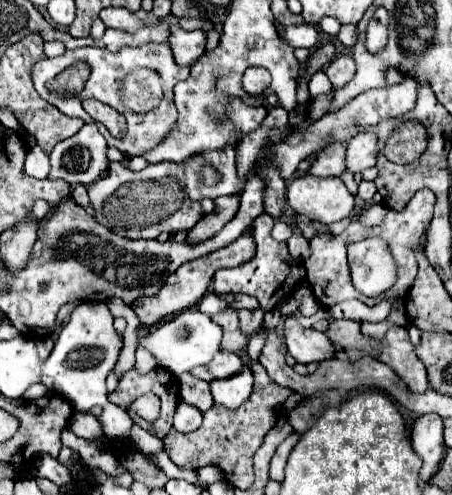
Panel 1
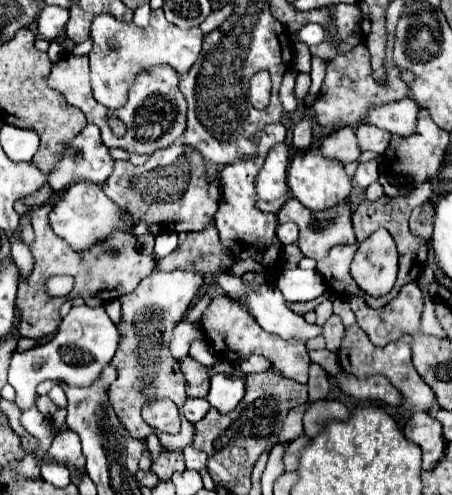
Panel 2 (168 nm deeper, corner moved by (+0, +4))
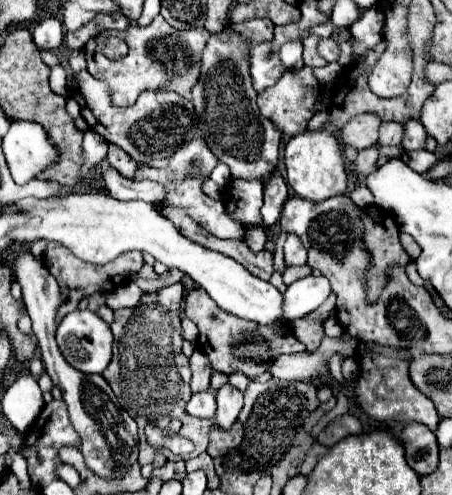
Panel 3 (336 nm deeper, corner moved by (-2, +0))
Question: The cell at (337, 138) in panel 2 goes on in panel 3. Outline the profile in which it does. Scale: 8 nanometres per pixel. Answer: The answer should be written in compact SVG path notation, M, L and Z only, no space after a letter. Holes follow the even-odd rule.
M359 114L351 118L341 128L341 144L351 146L355 150L365 150L377 144L377 126L381 124L379 118L373 118L373 114Z

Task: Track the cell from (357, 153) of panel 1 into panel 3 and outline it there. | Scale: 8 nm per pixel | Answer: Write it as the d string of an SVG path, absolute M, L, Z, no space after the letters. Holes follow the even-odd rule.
M383 122L379 128L379 146L397 146L401 142L401 124Z

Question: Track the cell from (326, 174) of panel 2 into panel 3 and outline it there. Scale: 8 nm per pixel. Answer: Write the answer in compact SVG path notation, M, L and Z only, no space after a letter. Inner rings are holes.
M309 130L291 138L285 146L287 184L297 196L309 202L323 202L327 198L347 192L347 174L343 166L343 152L337 138L327 130Z

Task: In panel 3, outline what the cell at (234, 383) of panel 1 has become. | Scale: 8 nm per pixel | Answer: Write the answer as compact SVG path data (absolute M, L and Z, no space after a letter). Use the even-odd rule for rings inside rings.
M229 382L223 384L215 394L215 400L217 400L217 414L215 414L215 422L217 426L221 428L231 428L233 422L237 420L237 414L241 412L243 408L243 394L231 386Z

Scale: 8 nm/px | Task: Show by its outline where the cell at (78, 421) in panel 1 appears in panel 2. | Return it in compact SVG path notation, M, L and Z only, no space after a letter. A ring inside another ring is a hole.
M63 430L63 432L55 434L53 444L47 450L47 458L51 458L51 462L61 462L67 468L69 466L75 466L75 468L85 466L79 436L75 432L71 432L71 430ZM53 446L55 446L55 452L53 452Z

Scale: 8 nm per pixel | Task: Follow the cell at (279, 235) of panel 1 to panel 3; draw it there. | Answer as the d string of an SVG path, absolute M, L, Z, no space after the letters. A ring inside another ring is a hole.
M287 234L285 240L285 262L287 264L305 264L307 262L307 250L303 248L297 234Z

